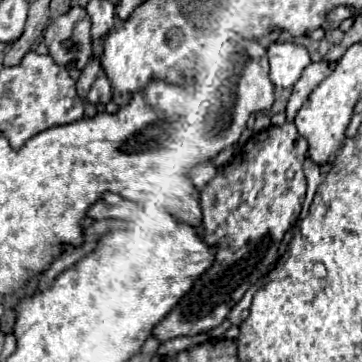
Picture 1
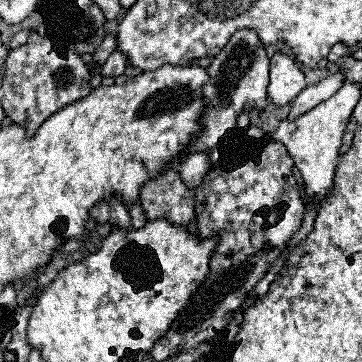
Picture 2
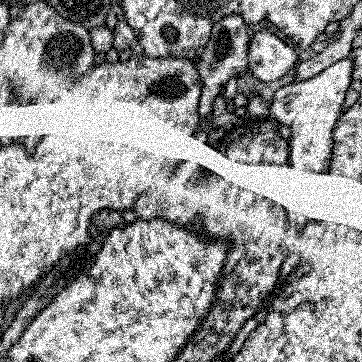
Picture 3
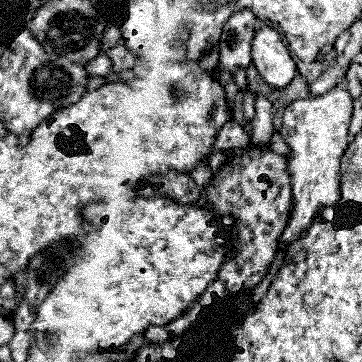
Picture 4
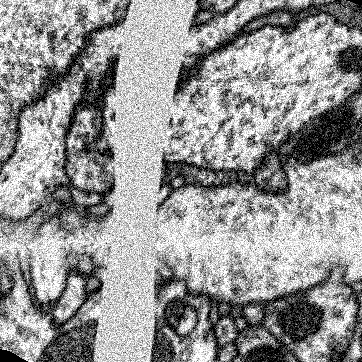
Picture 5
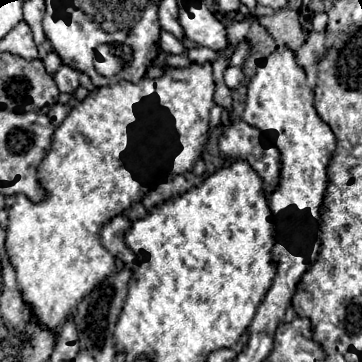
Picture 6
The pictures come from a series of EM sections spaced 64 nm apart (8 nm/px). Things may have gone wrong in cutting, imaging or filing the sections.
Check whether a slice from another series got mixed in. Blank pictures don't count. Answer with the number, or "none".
none

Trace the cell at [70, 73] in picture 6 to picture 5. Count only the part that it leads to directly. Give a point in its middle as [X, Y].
[224, 331]

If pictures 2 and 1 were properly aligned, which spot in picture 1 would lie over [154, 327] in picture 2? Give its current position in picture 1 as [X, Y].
[153, 313]

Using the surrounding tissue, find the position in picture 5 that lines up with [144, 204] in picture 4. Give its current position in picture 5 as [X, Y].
[232, 161]

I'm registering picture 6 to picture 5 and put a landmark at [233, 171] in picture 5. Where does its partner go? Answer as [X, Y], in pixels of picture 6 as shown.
[155, 215]

